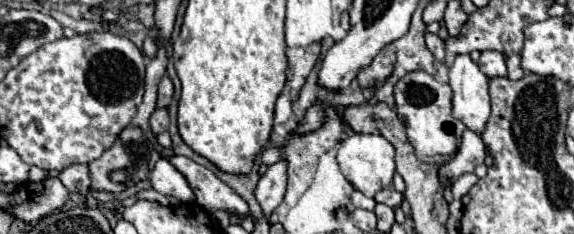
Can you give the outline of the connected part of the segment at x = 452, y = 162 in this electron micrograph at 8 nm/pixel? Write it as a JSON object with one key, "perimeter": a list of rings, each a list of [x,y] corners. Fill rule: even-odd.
{"perimeter":[[[465,130],[461,146],[457,148],[455,156],[437,166],[441,188],[445,190],[449,182],[455,182],[463,174],[473,174],[475,168],[483,164],[483,160],[485,160],[485,146],[483,146],[481,136],[471,130]]]}

